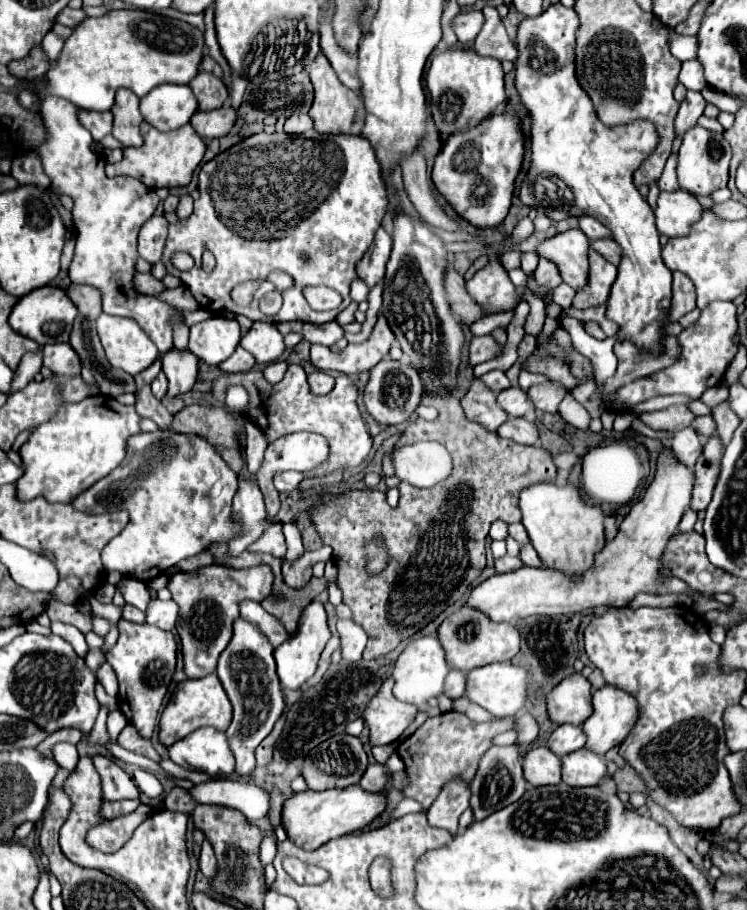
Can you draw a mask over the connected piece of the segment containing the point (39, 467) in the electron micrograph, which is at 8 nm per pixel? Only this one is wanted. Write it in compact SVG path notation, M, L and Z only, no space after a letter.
M90 396L82 402L62 404L48 422L30 432L30 438L20 448L24 462L24 476L16 482L20 500L44 496L48 502L70 502L76 494L88 490L92 484L118 468L126 456L126 440L140 432L140 416L134 406L124 406L110 396Z

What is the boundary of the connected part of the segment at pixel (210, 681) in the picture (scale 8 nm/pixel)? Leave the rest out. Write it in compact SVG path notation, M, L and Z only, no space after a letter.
M208 674L196 680L184 680L178 684L172 704L164 708L164 714L160 718L160 742L164 746L172 746L174 742L178 742L180 738L184 738L186 734L190 734L200 726L214 726L224 732L230 726L230 720L232 720L232 704L216 674Z

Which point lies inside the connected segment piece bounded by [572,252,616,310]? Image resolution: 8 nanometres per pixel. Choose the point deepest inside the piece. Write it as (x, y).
(601, 275)

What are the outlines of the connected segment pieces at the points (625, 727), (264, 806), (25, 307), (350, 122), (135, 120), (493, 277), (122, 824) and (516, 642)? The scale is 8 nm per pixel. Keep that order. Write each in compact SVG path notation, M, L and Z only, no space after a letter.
M606 684L592 694L592 706L594 706L592 716L582 724L582 728L588 736L586 748L590 748L592 752L598 752L598 756L604 756L610 748L622 744L626 740L626 736L630 734L630 730L634 728L634 724L638 722L638 712L640 712L638 700L628 692Z
M214 780L206 784L196 784L190 790L192 798L204 804L222 804L238 808L248 820L260 820L270 808L270 794L250 782L238 780Z
M42 286L34 292L28 292L16 302L10 314L10 326L14 328L14 332L36 340L40 346L46 346L46 344L68 342L76 316L78 308L74 308L74 302L68 298L66 290L58 286Z
M320 52L316 60L310 64L310 80L314 84L314 104L310 108L310 118L314 120L314 130L328 132L328 134L360 134L362 130L362 100L358 100L358 94L350 88L346 88L338 74L334 72L328 58Z
M120 88L116 92L116 104L112 108L114 114L114 138L122 142L122 146L142 146L142 136L140 136L140 124L142 124L142 114L140 114L140 98L134 96L128 88Z
M494 258L466 282L466 290L484 308L506 310L516 304L516 288L510 282L508 272Z
M140 804L132 814L104 820L102 824L96 824L88 830L86 842L104 854L114 854L132 838L134 830L150 816L150 812L150 806Z
M462 606L440 624L438 640L446 650L446 660L450 668L458 670L474 670L492 662L512 660L520 652L520 632L516 626L492 622L484 612L478 612L470 606Z

